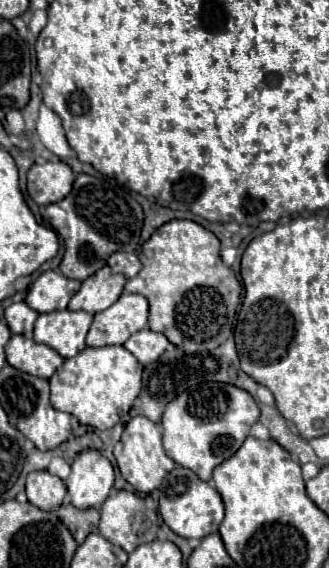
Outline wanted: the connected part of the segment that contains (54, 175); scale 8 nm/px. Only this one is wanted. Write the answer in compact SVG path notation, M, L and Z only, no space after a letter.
M64 162L34 164L28 170L28 194L36 204L60 202L74 184L74 172Z

